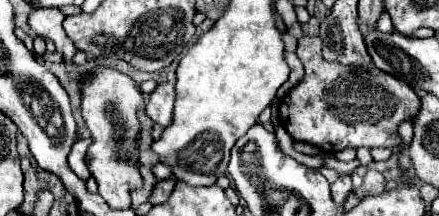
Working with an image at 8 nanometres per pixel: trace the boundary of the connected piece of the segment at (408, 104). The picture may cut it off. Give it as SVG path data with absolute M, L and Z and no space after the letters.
M302 36L296 56L304 66L304 78L280 104L280 124L298 142L310 142L318 150L336 154L344 148L394 148L394 134L406 120L420 112L420 98L412 86L378 68L358 70L322 58L322 40Z

